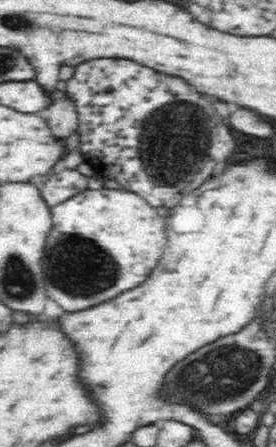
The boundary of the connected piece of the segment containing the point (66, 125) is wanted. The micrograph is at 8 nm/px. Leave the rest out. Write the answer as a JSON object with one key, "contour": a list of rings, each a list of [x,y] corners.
{"contour":[[[65,95],[52,104],[47,111],[40,112],[45,117],[53,134],[59,137],[69,137],[79,126],[79,111],[77,99]]]}

